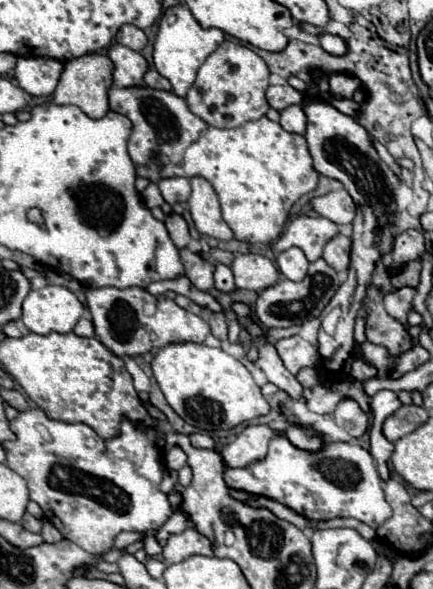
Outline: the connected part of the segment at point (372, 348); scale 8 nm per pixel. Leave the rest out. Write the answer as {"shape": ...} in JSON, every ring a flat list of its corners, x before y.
{"shape":[[365,341,365,343,359,347,359,351,361,351,365,363,369,363,369,365,373,365,373,367,379,369,379,377,387,377,387,369,389,369,393,357,387,353,385,347,373,345,373,343]]}

